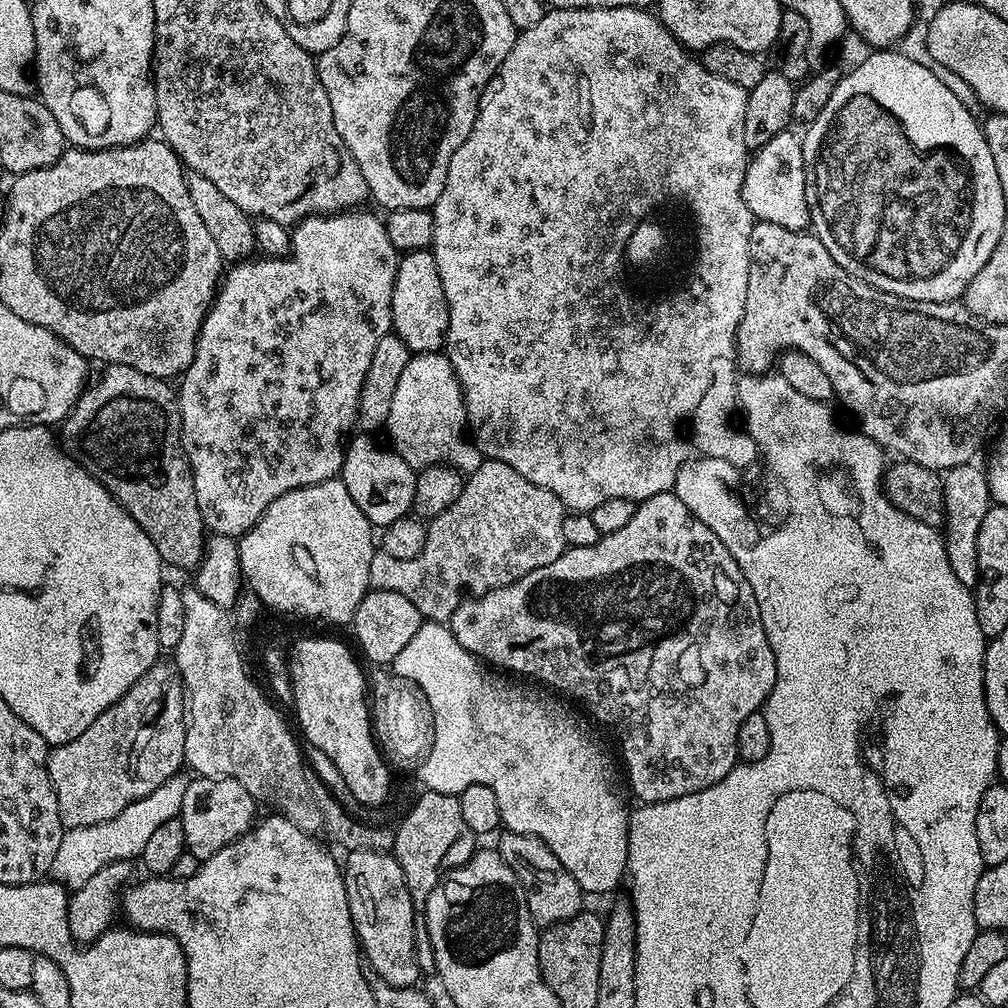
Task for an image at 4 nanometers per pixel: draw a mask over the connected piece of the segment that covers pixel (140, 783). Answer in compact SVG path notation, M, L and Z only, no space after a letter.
M158 662L114 702L78 738L65 744L55 745L48 754L48 773L58 798L58 814L65 829L85 828L102 822L110 822L126 806L146 798L162 786L170 777L177 775L185 767L184 747L186 746L186 697L184 684L180 680L180 671L175 663Z

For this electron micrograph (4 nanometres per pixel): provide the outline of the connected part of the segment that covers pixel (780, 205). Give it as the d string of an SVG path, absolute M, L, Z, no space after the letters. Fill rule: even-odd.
M792 130L779 132L755 151L742 182L742 198L746 198L746 206L750 206L756 220L774 222L774 226L786 226L786 230L795 232L809 227L804 145L799 135L795 136Z

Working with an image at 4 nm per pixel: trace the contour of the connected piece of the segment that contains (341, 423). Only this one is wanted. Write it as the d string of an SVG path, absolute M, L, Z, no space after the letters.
M349 210L330 216L307 216L291 229L288 255L260 258L264 260L249 258L233 263L223 273L223 283L196 336L194 362L190 362L178 380L180 437L192 467L198 510L209 533L237 538L244 536L255 526L258 518L266 514L270 502L282 498L282 494L290 490L337 479L340 469L344 467L346 440L340 436L347 437L353 431L356 414L360 411L360 391L362 382L366 382L366 370L370 370L370 362L374 362L374 350L378 350L378 342L382 342L382 338L392 332L392 295L401 257L394 242L390 242L390 234L386 234L383 219L364 211Z

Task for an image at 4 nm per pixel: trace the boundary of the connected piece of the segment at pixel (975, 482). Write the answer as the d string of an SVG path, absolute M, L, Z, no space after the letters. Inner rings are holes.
M975 463L954 466L943 473L944 482L944 522L948 532L943 533L944 549L950 558L950 566L954 574L958 574L958 582L962 586L975 589L980 581L978 570L978 526L982 526L982 518L986 518L988 509L994 501L988 489L988 478L983 467L976 468Z

